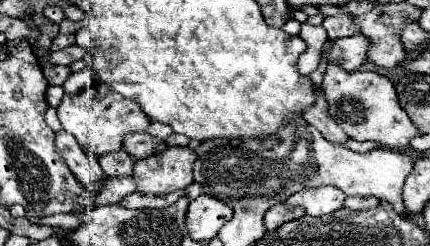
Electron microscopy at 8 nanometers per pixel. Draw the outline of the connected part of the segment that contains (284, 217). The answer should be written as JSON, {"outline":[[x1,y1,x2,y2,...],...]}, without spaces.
{"outline":[[278,202,274,204,274,208,270,208,264,216,264,222,266,222,266,230,276,230,280,224,288,222,288,220,296,220,304,216,302,208,290,208,286,202]]}

